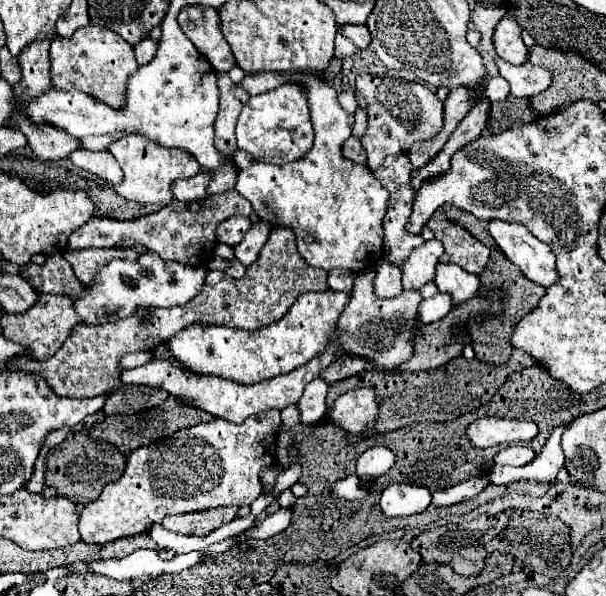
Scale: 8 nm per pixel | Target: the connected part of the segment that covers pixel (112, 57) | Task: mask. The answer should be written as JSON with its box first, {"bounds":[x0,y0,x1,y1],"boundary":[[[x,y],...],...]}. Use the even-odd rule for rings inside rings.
{"bounds":[50,25,138,107],"boundary":[[[86,25],[78,29],[72,37],[58,37],[50,47],[50,73],[52,85],[62,91],[80,89],[88,95],[106,101],[110,107],[118,107],[124,103],[126,77],[134,73],[138,67],[134,59],[134,49],[130,43],[122,41],[122,37],[110,29],[98,25]]]}

